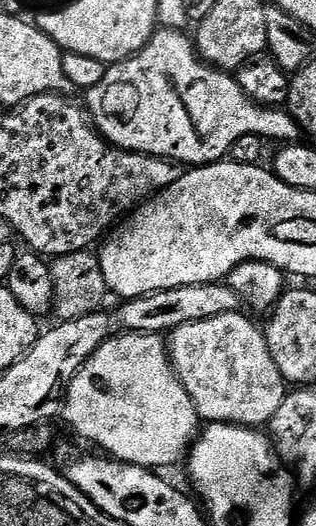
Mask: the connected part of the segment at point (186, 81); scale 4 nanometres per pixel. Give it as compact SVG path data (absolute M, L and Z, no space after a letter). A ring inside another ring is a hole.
M163 28L156 31L140 52L110 65L107 69L106 88L107 93L96 91L92 95L96 96L89 103L89 112L95 127L99 129L99 135L126 152L170 158L180 166L218 164L230 153L233 142L237 142L237 138L245 138L245 134L257 134L268 141L287 142L297 132L296 122L290 112L264 108L252 102L232 73L212 68L200 58L192 37L183 30Z

